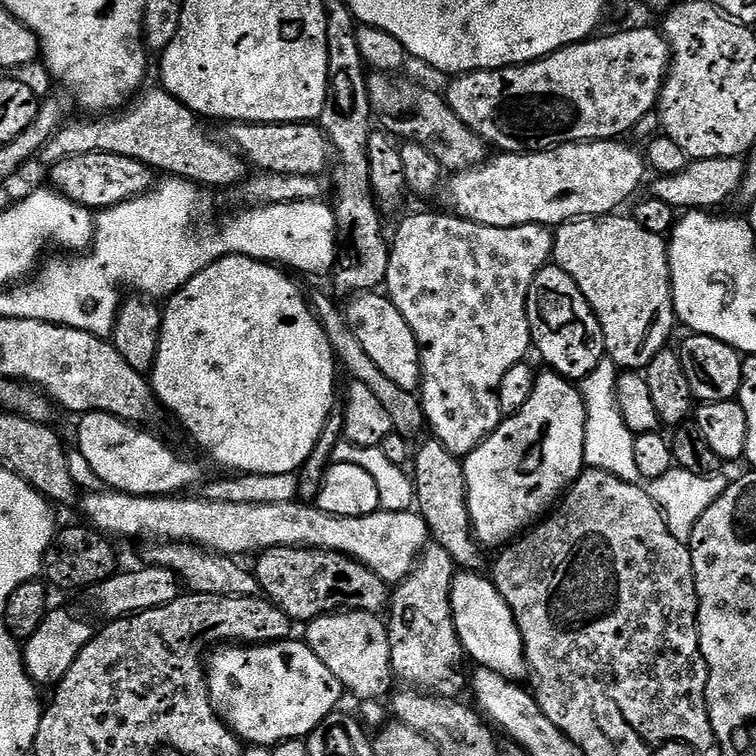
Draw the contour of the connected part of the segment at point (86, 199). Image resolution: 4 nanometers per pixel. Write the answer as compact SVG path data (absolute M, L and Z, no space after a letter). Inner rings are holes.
M91 152L78 154L51 165L51 183L59 191L69 195L84 208L103 210L113 208L135 196L141 196L154 187L153 169L147 164L138 162L138 158L126 158L122 154Z

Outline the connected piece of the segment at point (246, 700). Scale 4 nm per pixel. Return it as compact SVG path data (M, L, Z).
M296 638L277 644L221 647L211 653L206 675L219 715L252 746L275 746L284 740L311 737L342 697L338 678L326 668L326 662Z

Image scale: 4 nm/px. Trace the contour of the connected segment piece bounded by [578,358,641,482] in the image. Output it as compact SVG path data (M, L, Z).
M605 358L578 387L586 406L586 446L584 462L588 468L604 469L607 472L633 482L641 479L640 463L636 457L636 436L627 425L617 396L618 369Z

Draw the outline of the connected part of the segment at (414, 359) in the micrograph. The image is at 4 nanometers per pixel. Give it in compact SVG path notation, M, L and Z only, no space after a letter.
M362 292L351 297L352 305L347 305L346 315L358 334L358 342L362 342L362 347L366 349L366 354L370 354L370 359L386 378L398 382L408 392L416 392L418 381L421 379L422 371L420 369L420 347L414 338L414 330L410 328L410 322L402 318L402 310L398 310L392 300L382 292Z

